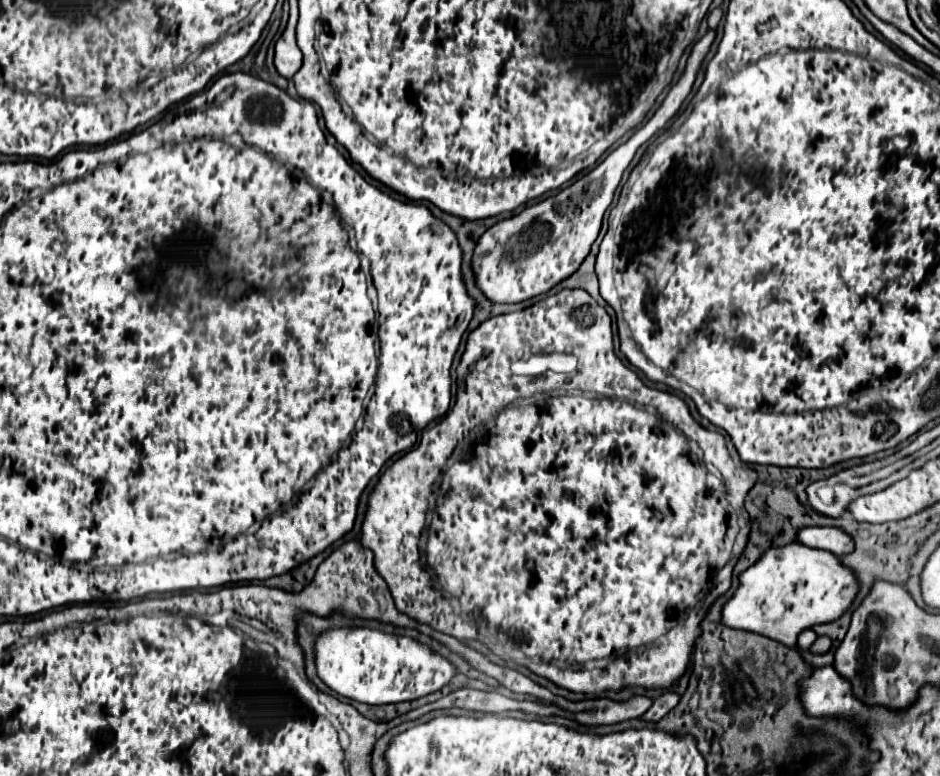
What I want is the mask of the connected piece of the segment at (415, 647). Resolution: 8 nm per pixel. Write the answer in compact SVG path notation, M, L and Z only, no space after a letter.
M332 629L316 639L316 669L336 693L368 705L400 703L442 689L456 669L444 657L410 637L394 637L372 629Z

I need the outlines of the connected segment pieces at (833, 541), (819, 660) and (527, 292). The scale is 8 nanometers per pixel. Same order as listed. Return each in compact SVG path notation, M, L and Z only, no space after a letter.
M806 527L798 533L798 541L814 549L826 549L838 557L854 551L852 537L836 527Z
M832 648L828 653L824 655L812 654L809 650L800 650L800 654L806 663L814 667L822 667L826 665L832 665L834 661L835 649Z
M710 29L692 47L692 53L686 61L686 69L680 81L670 89L670 93L666 95L658 111L626 143L616 147L598 167L594 167L588 175L584 175L580 181L576 181L568 189L562 189L560 193L550 195L548 199L542 199L536 205L526 207L518 215L502 219L484 231L484 235L478 239L474 247L472 271L474 271L476 287L482 291L482 295L488 301L520 303L520 301L532 299L536 295L550 291L554 285L558 285L560 281L564 281L568 275L572 275L578 269L578 265L586 259L592 243L596 241L600 233L602 217L612 203L614 191L622 179L624 169L630 165L638 147L650 141L660 131L660 127L664 127L670 121L670 117L676 115L676 111L688 97L694 85L696 73L702 65L702 59L708 55L714 39L716 39L716 31Z

